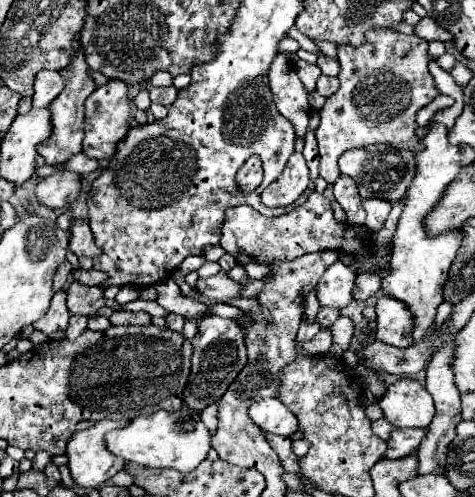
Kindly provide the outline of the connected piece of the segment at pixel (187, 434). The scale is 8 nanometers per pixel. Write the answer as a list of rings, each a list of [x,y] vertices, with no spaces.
[[[182,406],[178,412],[158,410],[150,416],[134,418],[126,428],[106,434],[106,446],[126,462],[148,468],[174,468],[178,472],[192,472],[210,450],[210,430],[204,426],[198,412]]]

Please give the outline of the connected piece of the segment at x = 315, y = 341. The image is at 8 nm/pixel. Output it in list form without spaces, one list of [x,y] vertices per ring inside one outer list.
[[[320,330],[312,340],[296,342],[296,346],[298,346],[298,350],[306,350],[306,354],[328,352],[332,346],[332,334],[330,334],[330,330]]]

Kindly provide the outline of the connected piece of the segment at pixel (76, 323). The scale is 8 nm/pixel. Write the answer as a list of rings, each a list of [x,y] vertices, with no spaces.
[[[72,314],[72,316],[70,316],[70,324],[68,324],[68,328],[66,328],[66,338],[68,338],[68,340],[78,338],[78,336],[86,330],[86,324],[88,324],[88,320],[90,320],[90,318],[92,318],[92,316]]]

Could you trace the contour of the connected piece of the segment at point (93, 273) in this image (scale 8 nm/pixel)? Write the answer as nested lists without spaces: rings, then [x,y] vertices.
[[[78,270],[78,272],[72,272],[74,280],[86,284],[86,286],[102,286],[106,280],[108,280],[108,274],[104,274],[102,270]]]

